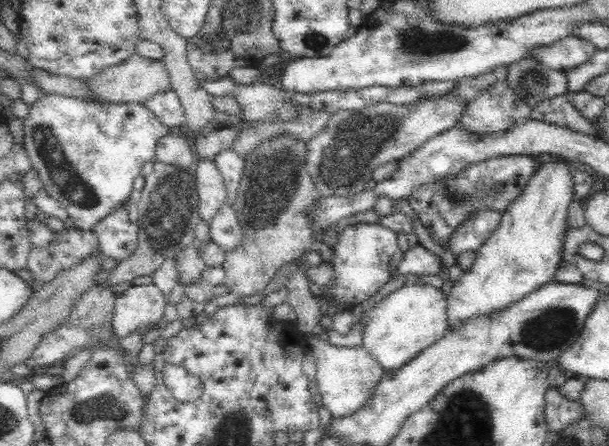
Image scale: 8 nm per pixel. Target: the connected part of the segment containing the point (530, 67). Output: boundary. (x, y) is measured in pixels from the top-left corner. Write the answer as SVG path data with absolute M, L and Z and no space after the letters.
M531 57L511 63L507 68L504 82L515 97L531 109L540 100L567 94L563 70L552 69Z

